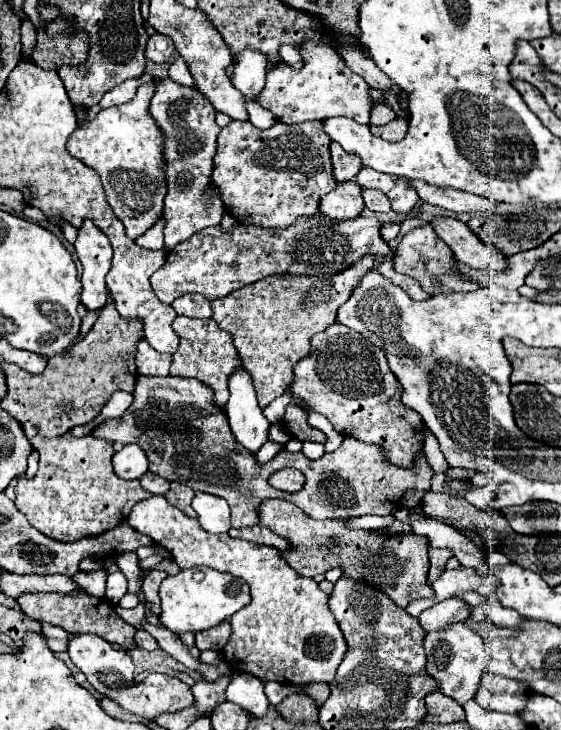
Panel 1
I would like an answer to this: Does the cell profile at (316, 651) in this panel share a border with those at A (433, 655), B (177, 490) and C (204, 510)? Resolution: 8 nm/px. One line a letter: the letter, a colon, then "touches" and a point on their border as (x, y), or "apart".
A: apart
B: touches (177, 508)
C: touches (208, 531)

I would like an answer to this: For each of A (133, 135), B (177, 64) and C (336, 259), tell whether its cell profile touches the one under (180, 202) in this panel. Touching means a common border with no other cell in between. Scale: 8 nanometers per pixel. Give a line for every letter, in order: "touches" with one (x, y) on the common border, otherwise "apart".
A: touches (162, 146)
B: touches (180, 83)
C: touches (192, 235)

